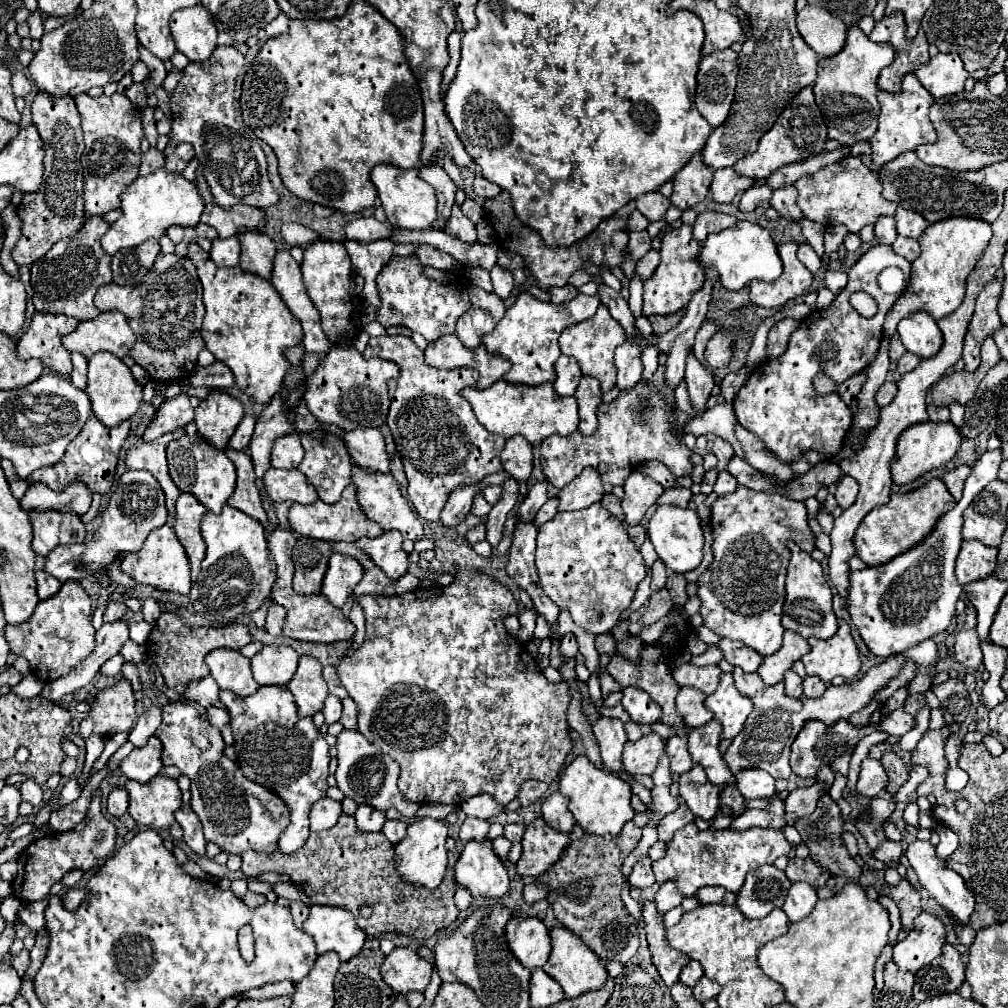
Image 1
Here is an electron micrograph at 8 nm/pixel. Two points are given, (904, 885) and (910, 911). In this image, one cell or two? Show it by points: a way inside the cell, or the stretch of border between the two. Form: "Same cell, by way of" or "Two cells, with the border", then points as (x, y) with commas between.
Same cell, by way of (907, 898)

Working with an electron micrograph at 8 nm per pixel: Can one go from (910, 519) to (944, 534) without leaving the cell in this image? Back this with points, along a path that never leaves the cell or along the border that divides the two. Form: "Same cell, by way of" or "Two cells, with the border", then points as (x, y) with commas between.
Two cells, with the border (897, 557), (908, 552), (909, 549), (913, 549), (914, 546), (920, 545), (935, 530), (939, 519), (945, 513), (954, 509), (956, 502)

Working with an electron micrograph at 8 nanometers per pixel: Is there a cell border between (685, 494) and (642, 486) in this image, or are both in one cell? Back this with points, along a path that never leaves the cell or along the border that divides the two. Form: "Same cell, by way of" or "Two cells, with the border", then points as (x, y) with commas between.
Two cells, with the border (656, 504), (657, 500), (663, 495), (664, 490)

